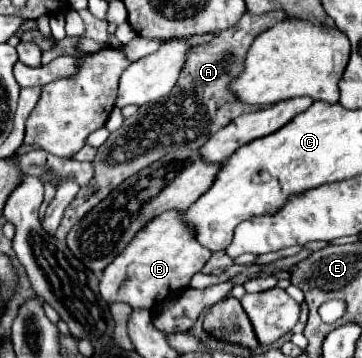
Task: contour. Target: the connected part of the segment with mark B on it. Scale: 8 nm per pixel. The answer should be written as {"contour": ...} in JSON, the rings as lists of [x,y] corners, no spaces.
{"contour":[[[166,210],[156,216],[134,240],[106,266],[100,280],[100,294],[106,302],[126,302],[132,308],[154,308],[158,300],[164,300],[170,292],[186,288],[196,272],[204,268],[212,252],[202,248],[196,240],[196,232],[184,222],[184,212]]]}

